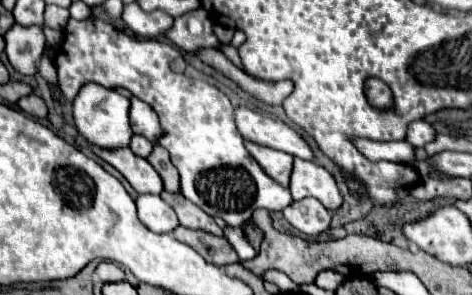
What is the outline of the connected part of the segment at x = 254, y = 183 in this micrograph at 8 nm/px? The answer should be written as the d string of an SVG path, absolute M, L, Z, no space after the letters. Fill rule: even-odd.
M90 16L82 22L68 20L64 42L54 62L60 90L70 102L84 84L94 82L104 88L126 88L152 106L166 132L158 144L170 152L172 164L180 172L182 196L206 214L222 218L226 222L224 238L228 238L240 262L250 260L257 252L244 238L244 222L258 208L268 212L284 210L294 202L292 194L276 184L244 148L244 140L234 124L234 106L226 94L204 80L192 80L170 70L170 62L178 56L180 52L162 40L132 40L108 22Z

